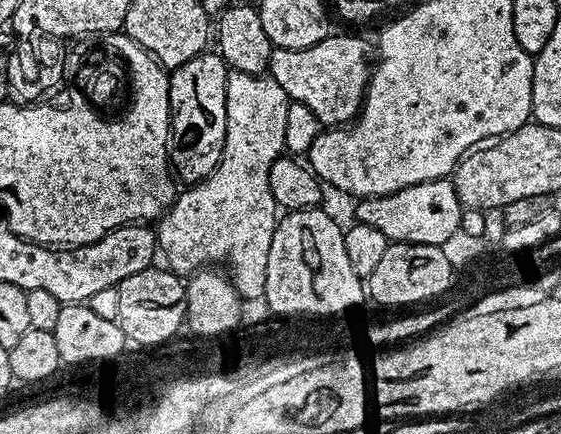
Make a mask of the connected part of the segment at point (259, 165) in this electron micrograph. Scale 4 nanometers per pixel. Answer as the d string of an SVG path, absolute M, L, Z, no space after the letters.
M233 71L227 72L226 75L226 142L224 143L224 151L220 163L214 169L214 173L210 177L205 177L196 185L191 185L185 191L179 192L176 200L161 214L160 220L156 225L156 245L166 256L165 264L173 269L179 275L190 275L195 271L201 270L203 267L209 266L210 261L227 261L230 264L230 273L228 272L229 280L232 282L235 289L238 291L238 296L243 299L249 297L261 298L266 292L266 268L268 267L268 247L272 247L272 235L276 224L276 206L272 199L272 191L268 187L268 171L274 160L280 156L285 150L284 143L284 126L288 123L288 107L291 100L286 96L283 87L280 87L278 82L274 81L269 75L259 75L257 73L236 73Z

